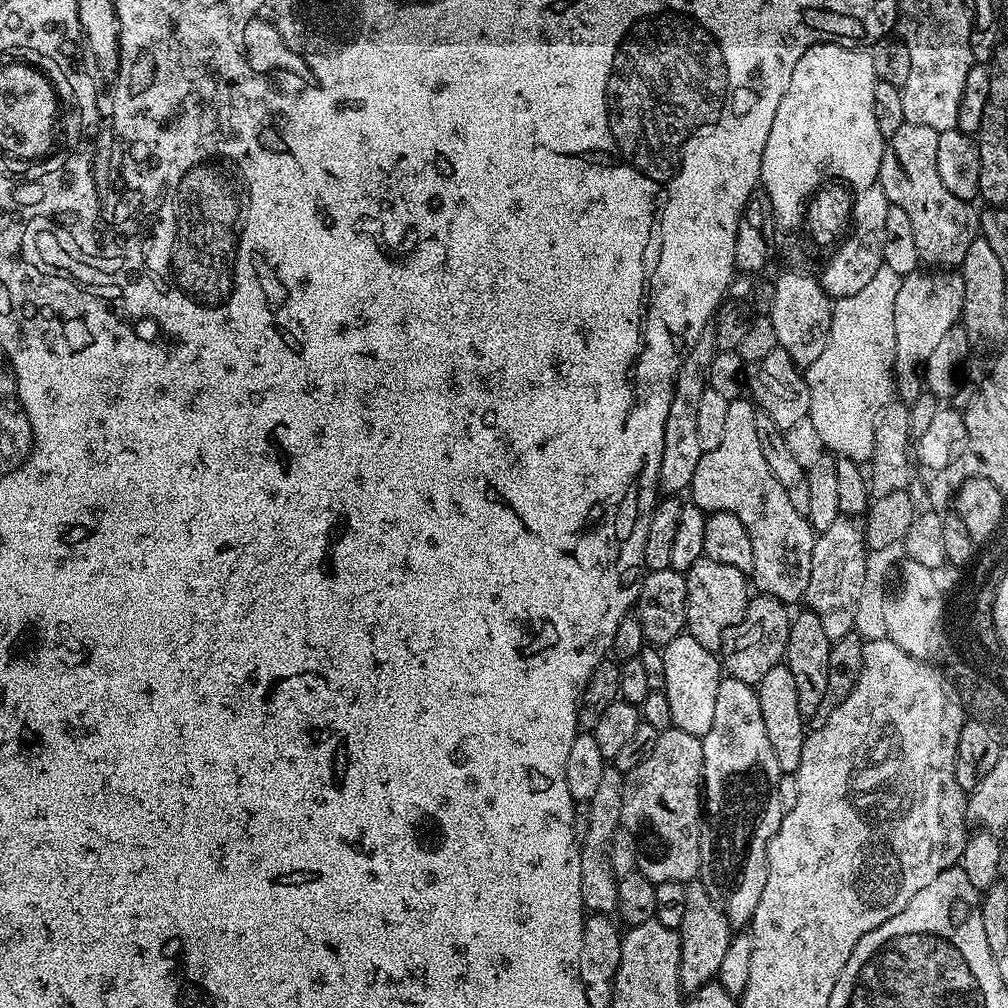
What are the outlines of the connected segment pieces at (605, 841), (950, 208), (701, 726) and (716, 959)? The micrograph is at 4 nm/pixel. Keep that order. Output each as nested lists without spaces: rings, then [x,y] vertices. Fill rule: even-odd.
[[[614,766],[605,767],[598,785],[598,791],[589,803],[590,830],[587,831],[586,840],[579,843],[580,857],[582,858],[582,902],[585,909],[592,914],[612,914],[616,912],[618,890],[616,881],[618,877],[610,866],[610,846],[614,834],[622,825],[622,794],[624,793],[625,773],[619,772]]]
[[[905,122],[887,141],[878,183],[886,190],[889,204],[906,210],[914,229],[914,242],[925,265],[937,269],[955,269],[963,262],[966,250],[974,242],[980,230],[980,212],[975,203],[954,198],[942,183],[938,174],[939,132],[930,126],[918,126]]]
[[[681,634],[663,645],[666,682],[662,691],[670,701],[672,727],[686,730],[686,734],[703,737],[714,723],[714,701],[718,698],[718,686],[722,679],[722,664],[717,653],[706,650],[702,642]]]
[[[697,878],[684,884],[686,890],[686,910],[682,917],[682,926],[678,929],[680,933],[680,986],[685,993],[691,994],[698,991],[702,986],[713,983],[718,974],[718,966],[722,966],[722,957],[726,954],[726,946],[730,946],[734,935],[733,925],[729,924],[726,914],[706,894],[706,886]]]

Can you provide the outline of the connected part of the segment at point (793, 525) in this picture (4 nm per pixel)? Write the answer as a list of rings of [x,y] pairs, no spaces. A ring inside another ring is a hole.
[[[751,399],[728,401],[722,442],[698,458],[690,500],[705,514],[729,512],[742,522],[742,526],[746,526],[750,547],[754,549],[750,580],[755,591],[792,606],[795,600],[804,600],[804,591],[810,582],[810,562],[816,536],[805,513],[794,510],[794,502],[790,502],[786,490],[782,490],[778,478],[774,478],[770,466],[766,466],[766,457],[758,443],[757,411]]]

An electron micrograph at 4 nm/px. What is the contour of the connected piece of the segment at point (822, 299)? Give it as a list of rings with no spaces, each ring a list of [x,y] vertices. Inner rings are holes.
[[[807,271],[784,272],[772,288],[772,312],[770,319],[779,348],[786,350],[801,370],[818,359],[830,338],[833,299],[824,292],[819,279]],[[808,275],[808,276],[807,276]]]

